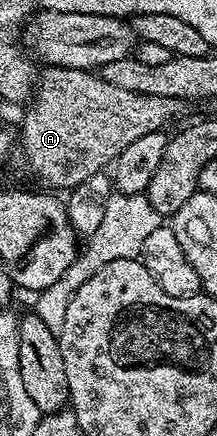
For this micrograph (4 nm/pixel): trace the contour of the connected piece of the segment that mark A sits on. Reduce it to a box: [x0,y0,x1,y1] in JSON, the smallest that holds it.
[19,65,187,189]

